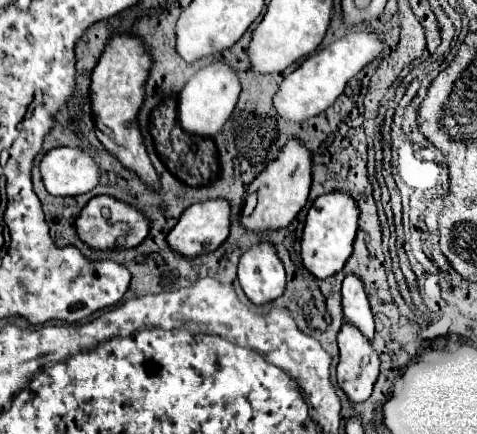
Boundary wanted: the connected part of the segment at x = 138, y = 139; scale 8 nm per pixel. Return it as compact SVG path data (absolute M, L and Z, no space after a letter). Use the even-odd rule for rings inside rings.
M114 34L106 42L104 52L98 58L98 64L92 70L90 102L92 102L94 124L96 124L96 136L100 138L104 148L114 158L118 158L126 170L138 174L138 178L148 188L156 190L160 180L146 152L146 144L144 144L140 124L138 124L138 112L146 96L144 84L148 80L150 66L152 66L152 54L144 46L144 42L140 42L140 38L134 38L132 34Z

